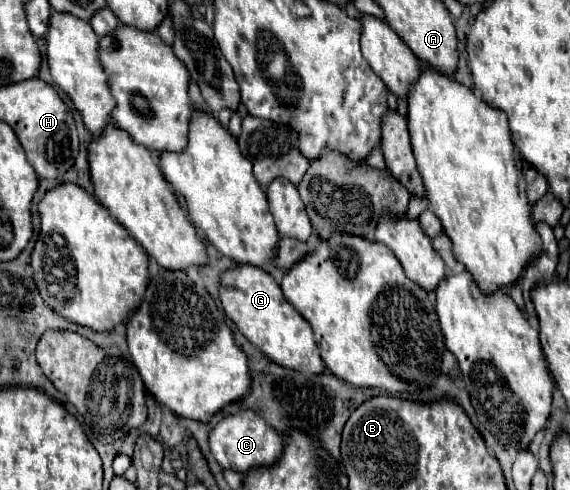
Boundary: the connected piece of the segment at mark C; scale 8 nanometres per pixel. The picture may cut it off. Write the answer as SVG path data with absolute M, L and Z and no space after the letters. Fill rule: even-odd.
M240 410L236 414L224 416L224 420L220 420L212 428L210 452L222 468L236 470L236 472L248 472L254 466L270 466L272 462L276 462L276 458L280 458L282 436L272 426L268 426L256 412Z

